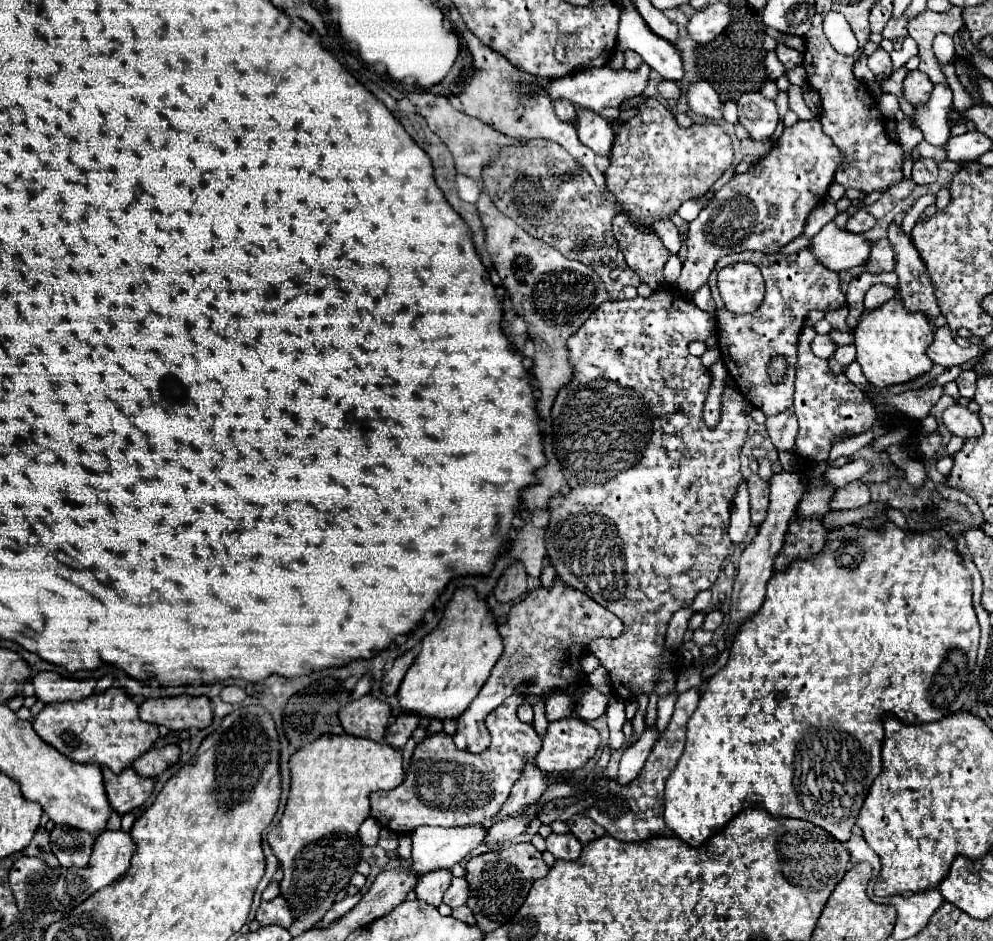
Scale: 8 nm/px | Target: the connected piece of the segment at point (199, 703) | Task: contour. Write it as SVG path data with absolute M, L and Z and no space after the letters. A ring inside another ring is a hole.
M166 696L146 698L140 704L140 718L162 724L168 730L206 728L212 722L212 706L206 696Z

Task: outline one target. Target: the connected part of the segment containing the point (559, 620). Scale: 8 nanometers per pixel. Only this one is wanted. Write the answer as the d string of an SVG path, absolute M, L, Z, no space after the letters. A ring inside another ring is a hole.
M556 580L550 590L538 586L530 590L522 600L518 600L512 606L508 620L504 624L498 624L498 630L504 640L504 654L496 662L480 694L468 706L466 714L458 718L454 744L466 752L482 752L490 746L490 734L484 726L484 720L514 690L520 690L522 694L542 696L560 688L570 694L576 694L576 684L586 682L586 676L578 664L582 658L580 646L586 646L590 638L596 636L614 638L624 630L624 626L616 614L602 608L586 594Z

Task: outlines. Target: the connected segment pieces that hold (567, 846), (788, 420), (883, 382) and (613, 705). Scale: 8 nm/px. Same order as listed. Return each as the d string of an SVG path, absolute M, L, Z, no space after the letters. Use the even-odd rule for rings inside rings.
M550 834L546 838L546 848L560 860L578 860L582 852L582 844L574 838L574 834Z
M804 248L790 256L780 254L758 254L742 252L720 258L716 268L732 262L750 262L760 268L766 282L766 298L754 314L734 314L730 312L718 292L716 272L710 274L708 284L712 290L712 300L716 302L716 330L718 330L718 348L722 362L728 368L728 374L736 382L742 396L756 408L766 414L766 430L772 444L778 450L794 452L794 438L798 434L798 422L794 418L792 394L794 394L795 366L797 362L798 334L804 328L804 320L812 310L834 310L844 306L846 298L840 290L840 280L836 272L818 266L810 252ZM774 354L784 354L788 360L788 372L780 384L772 384L766 372L768 360Z
M900 294L876 310L864 310L852 334L856 362L862 366L866 380L878 388L908 382L932 368L932 360L926 356L926 348L934 340L934 328L922 312L906 310Z
M610 698L608 702L608 710L606 710L606 718L608 718L608 728L610 728L610 742L612 742L612 750L618 750L624 742L624 734L622 734L622 726L628 722L626 712L624 712L624 702L620 698Z

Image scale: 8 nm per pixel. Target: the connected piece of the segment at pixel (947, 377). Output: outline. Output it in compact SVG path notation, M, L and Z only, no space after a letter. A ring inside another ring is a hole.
M953 366L951 368L948 368L941 375L939 375L935 380L926 384L924 388L931 388L936 385L944 386L946 383L950 381L955 381L961 372L962 369L960 366Z

